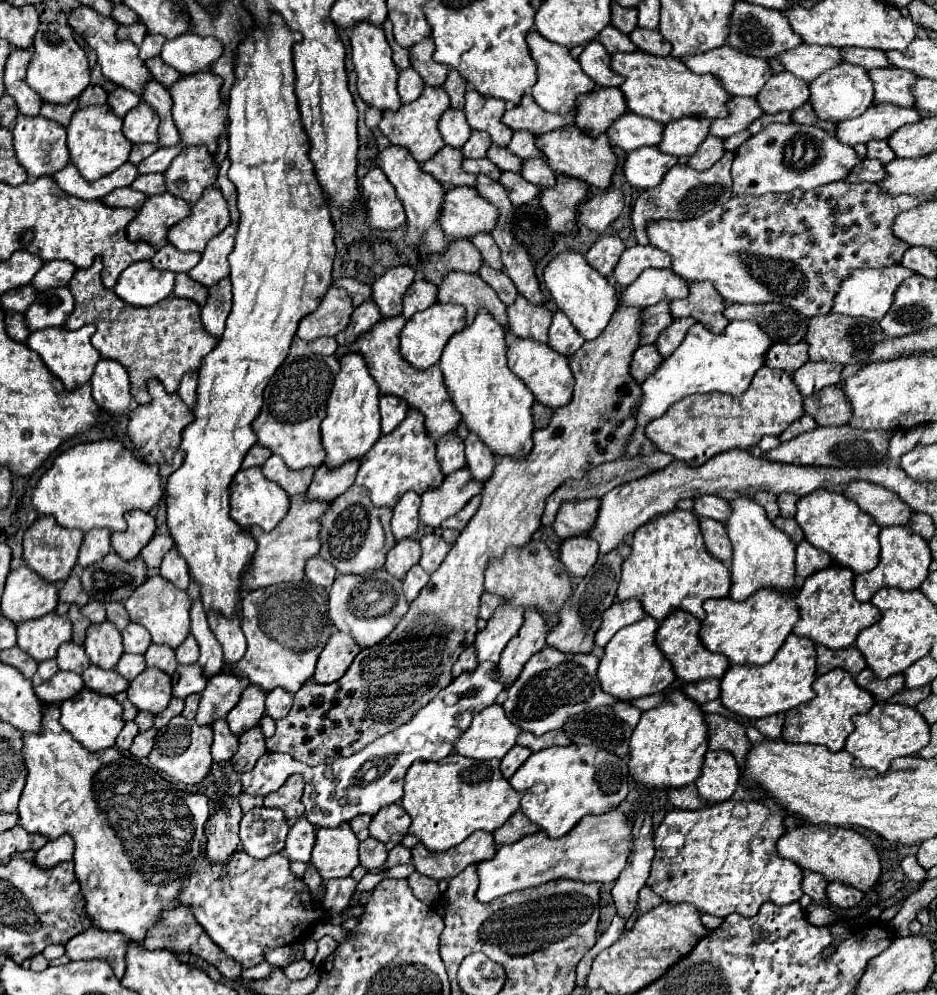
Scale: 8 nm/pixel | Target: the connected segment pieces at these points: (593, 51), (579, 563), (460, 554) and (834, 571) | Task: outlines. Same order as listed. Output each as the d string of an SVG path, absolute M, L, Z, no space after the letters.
M595 39L589 45L585 45L579 63L583 71L597 81L599 87L621 87L625 77L611 71L611 55L603 49L603 45Z
M587 535L569 537L559 549L559 559L567 565L567 571L575 577L585 577L595 565L599 555L599 545Z
M627 305L627 307L621 307L621 309L617 309L617 311L613 313L613 317L611 317L611 321L609 321L609 325L607 325L607 329L605 329L605 333L599 335L595 341L585 341L583 347L575 353L575 357L569 359L569 367L571 367L573 377L575 377L575 381L577 381L577 383L575 383L575 391L573 391L573 399L571 399L569 405L565 405L565 407L561 407L561 409L555 409L555 415L553 415L553 419L551 419L551 423L549 423L547 429L535 431L535 437L533 437L535 447L533 447L533 451L531 451L531 457L527 457L527 461L507 461L507 457L499 459L499 463L497 463L497 467L495 467L495 477L491 477L491 481L487 481L487 485L485 485L485 489L483 489L483 501L481 501L479 511L473 515L473 519L469 521L469 525L461 531L457 543L451 547L451 551L447 553L447 557L445 557L445 561L439 565L439 569L437 569L435 573L431 573L431 579L429 579L429 583L423 587L423 593L419 593L419 597L409 605L409 611L407 611L407 615L399 621L397 629L395 629L385 641L381 641L381 643L377 643L377 645L373 645L373 647L361 649L359 655L355 657L351 669L347 669L347 673L345 673L339 681L335 681L335 683L331 683L331 685L319 685L319 683L315 683L313 679L307 681L307 685L303 685L303 689L299 689L299 693L293 695L291 713L289 713L287 717L275 721L275 723L277 723L277 731L275 731L275 735L273 735L271 739L267 739L267 749L269 749L271 753L289 753L295 761L303 761L303 763L307 763L307 765L331 763L331 761L335 761L335 759L339 759L339 757L349 757L351 753L363 749L367 743L375 741L377 737L381 737L381 735L385 735L385 733L389 733L389 731L395 731L397 727L401 727L403 723L407 723L419 709L423 709L441 689L445 689L445 687L451 683L451 679L453 679L453 677L451 677L451 667L453 667L453 663L457 661L457 657L459 657L469 645L473 645L475 635L477 635L477 625L475 625L475 623L477 623L477 615L479 615L481 595L485 593L483 575L485 575L485 569L487 569L489 561L491 561L491 559L497 559L497 557L503 557L505 549L509 549L509 547L525 547L525 545L531 541L531 535L541 527L541 515L543 515L543 511L545 511L545 501L547 501L547 497L549 497L557 487L561 487L561 485L563 485L565 481L569 481L569 479L581 479L589 469L593 469L593 467L597 467L597 465L601 465L601 463L615 461L615 459L621 459L621 457L623 457L623 453L625 453L625 449L627 449L627 441L631 439L631 433L635 431L635 409L639 407L639 399L641 399L641 395L643 395L639 383L637 383L637 381L631 377L631 373L629 373L629 365L631 365L633 353L635 353L635 349L639 347L641 323L643 323L643 309L639 309L639 307L629 307L629 305Z
M827 567L805 579L799 597L801 597L801 619L793 627L793 633L799 637L809 637L817 645L829 649L847 649L855 643L861 629L871 627L881 619L881 611L871 603L859 603L853 595L855 573L847 567Z

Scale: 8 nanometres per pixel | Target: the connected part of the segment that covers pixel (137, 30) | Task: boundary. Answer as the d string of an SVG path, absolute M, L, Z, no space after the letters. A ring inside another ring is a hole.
M137 21L133 25L119 25L119 29L117 29L117 37L121 41L131 41L135 45L141 45L145 35L147 35L147 29L145 29L145 25L141 21Z

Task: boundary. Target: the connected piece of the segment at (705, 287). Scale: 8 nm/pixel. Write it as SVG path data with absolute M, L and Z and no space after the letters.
M707 281L691 283L689 297L671 301L671 313L675 313L675 319L693 317L695 321L707 325L713 333L723 333L723 329L729 323L723 315L723 309L725 309L723 297Z

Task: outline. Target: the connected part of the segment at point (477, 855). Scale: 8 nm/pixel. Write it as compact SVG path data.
M475 831L471 837L467 837L467 841L463 841L455 849L449 849L447 853L431 853L429 849L425 849L423 843L413 847L411 853L413 853L413 865L419 873L435 881L441 881L441 879L453 879L471 863L495 857L497 845L493 841L493 833Z

